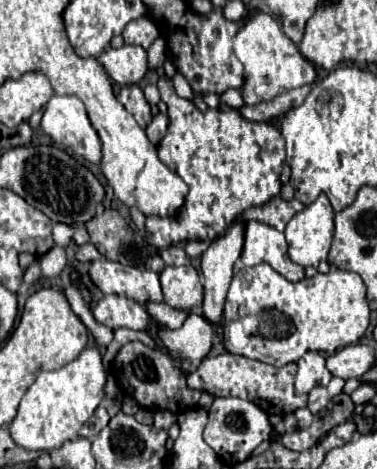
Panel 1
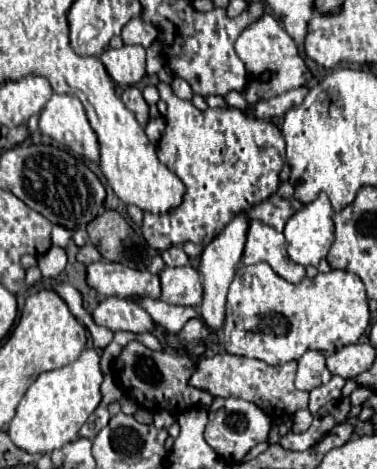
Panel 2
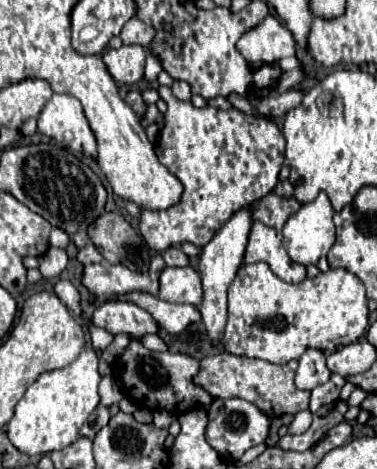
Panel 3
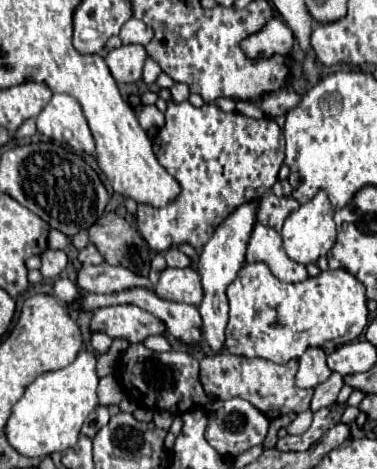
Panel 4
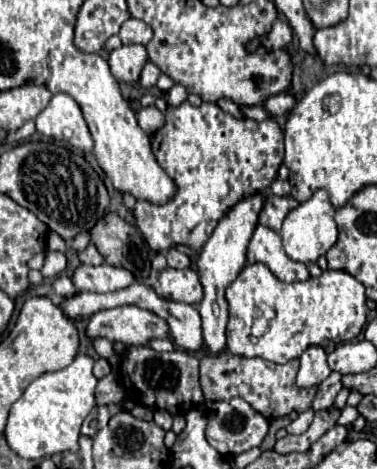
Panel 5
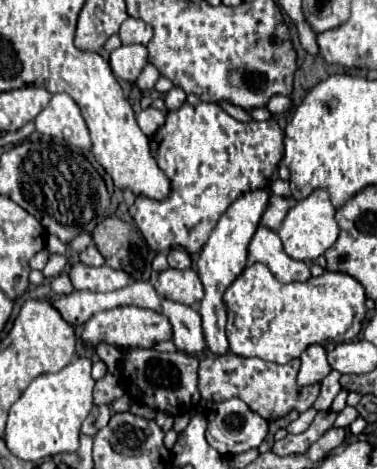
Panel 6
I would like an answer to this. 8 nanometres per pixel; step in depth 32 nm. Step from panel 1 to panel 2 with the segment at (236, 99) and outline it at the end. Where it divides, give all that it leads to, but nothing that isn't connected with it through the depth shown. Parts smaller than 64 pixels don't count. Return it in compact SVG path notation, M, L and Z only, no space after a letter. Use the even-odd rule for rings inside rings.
M230 91L224 97L224 99L229 107L237 108L237 109L242 110L242 111L246 111L247 108L249 107L243 94L236 92L236 91Z

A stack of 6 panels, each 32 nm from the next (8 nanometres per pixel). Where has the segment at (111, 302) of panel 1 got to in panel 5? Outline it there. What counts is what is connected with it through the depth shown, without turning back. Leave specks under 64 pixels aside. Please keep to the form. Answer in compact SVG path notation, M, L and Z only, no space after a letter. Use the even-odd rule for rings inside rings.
M116 306L92 314L86 332L90 338L106 336L110 342L132 346L146 344L150 338L166 338L168 324L138 306Z

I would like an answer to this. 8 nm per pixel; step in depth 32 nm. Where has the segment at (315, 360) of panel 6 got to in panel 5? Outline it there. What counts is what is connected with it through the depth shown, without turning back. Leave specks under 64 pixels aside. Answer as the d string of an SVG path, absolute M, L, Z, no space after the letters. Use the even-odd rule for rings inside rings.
M320 346L308 348L300 356L300 370L296 376L296 384L300 388L310 388L310 386L318 386L328 376L330 376L330 368L326 364L326 352Z

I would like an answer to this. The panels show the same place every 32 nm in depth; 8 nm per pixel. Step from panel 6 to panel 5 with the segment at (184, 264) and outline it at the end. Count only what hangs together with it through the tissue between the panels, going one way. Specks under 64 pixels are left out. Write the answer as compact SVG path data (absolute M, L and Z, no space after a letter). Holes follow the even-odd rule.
M170 248L166 252L166 260L168 260L170 268L188 268L190 266L190 258L186 254L182 254L180 250L176 250L176 248Z

